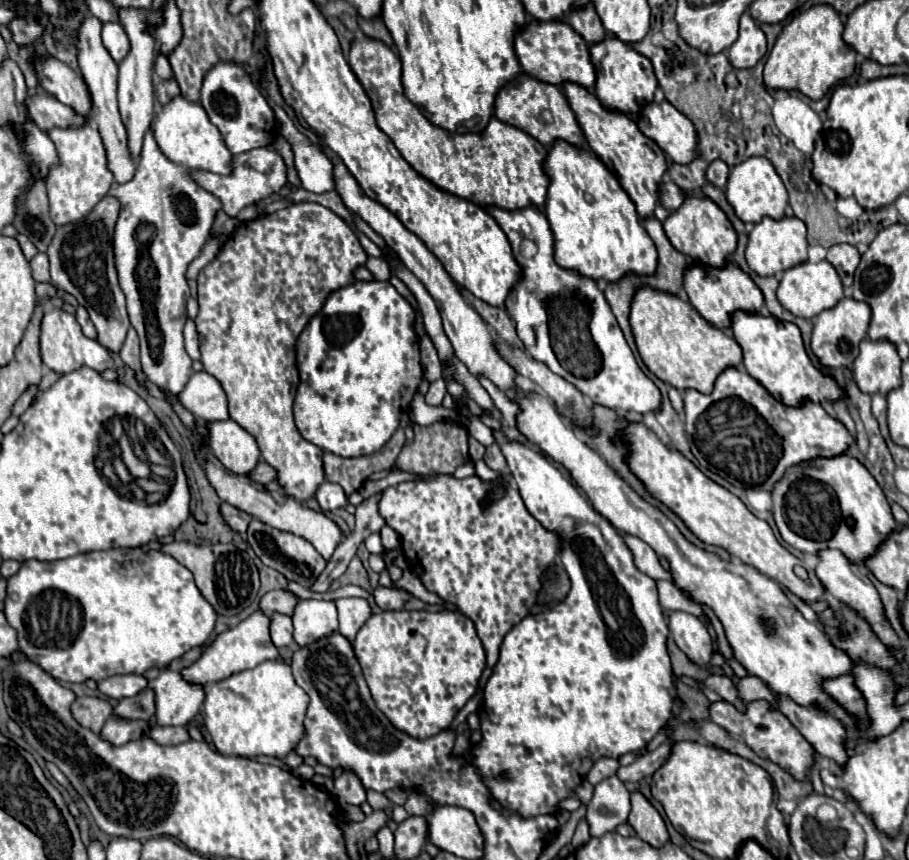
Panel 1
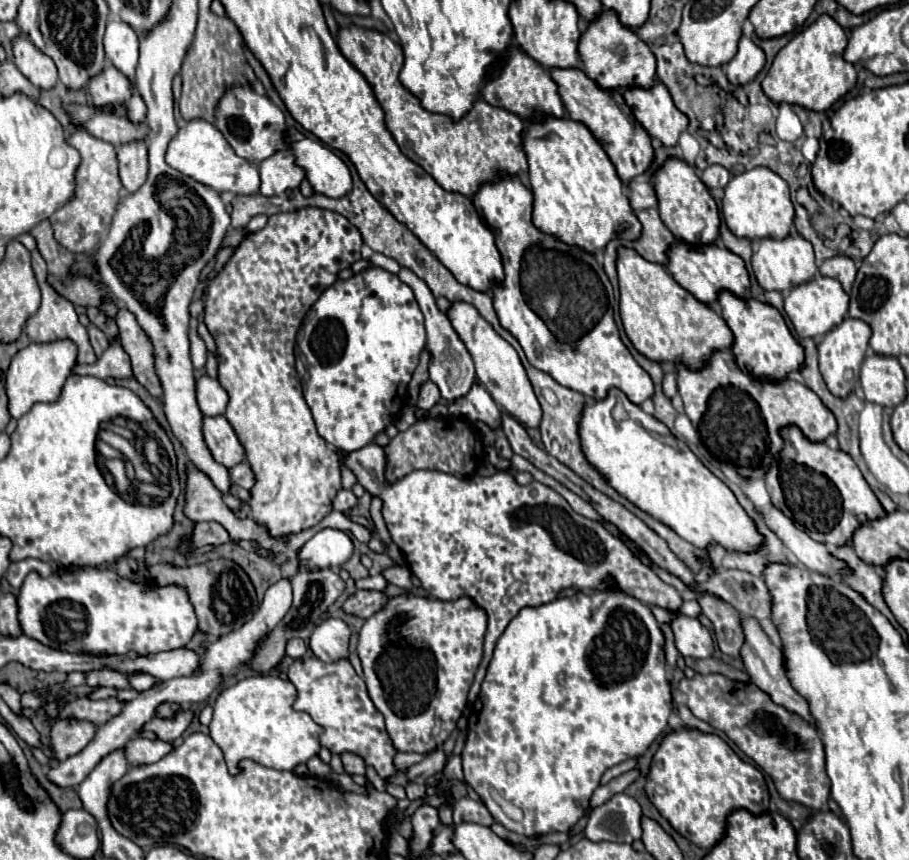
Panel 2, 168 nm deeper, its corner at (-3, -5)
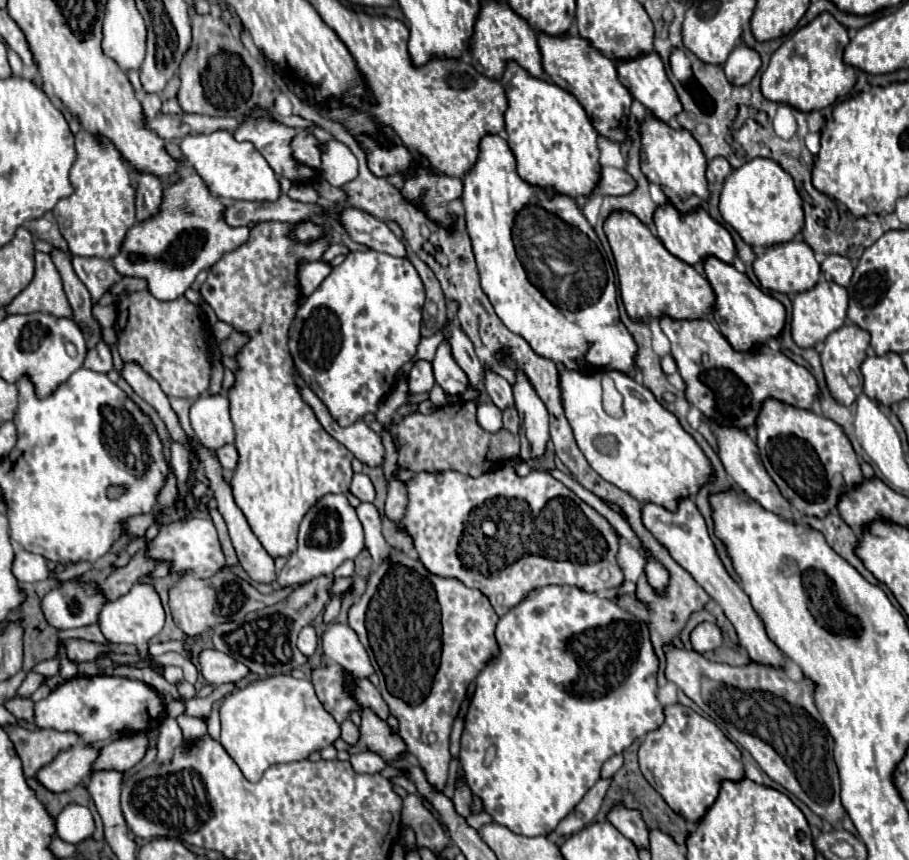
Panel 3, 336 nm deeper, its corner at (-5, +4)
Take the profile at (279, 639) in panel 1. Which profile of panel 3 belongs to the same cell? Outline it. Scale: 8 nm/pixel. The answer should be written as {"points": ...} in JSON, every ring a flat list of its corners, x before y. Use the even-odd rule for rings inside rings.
{"points":[[311,625,301,629,299,639,297,639,297,647,307,657,311,657,315,653,315,649,317,649,317,633,315,633,315,629]]}

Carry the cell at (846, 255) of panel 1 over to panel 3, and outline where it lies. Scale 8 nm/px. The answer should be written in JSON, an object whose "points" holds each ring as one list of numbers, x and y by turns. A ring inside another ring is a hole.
{"points":[[827,255,825,261,821,263,821,273,825,275,827,281,835,281,835,283,847,287,851,281,851,275,853,275,853,265,843,255]]}

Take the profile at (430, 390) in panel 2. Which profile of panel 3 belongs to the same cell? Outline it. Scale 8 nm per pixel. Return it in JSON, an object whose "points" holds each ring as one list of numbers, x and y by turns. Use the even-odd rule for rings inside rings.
{"points":[[417,361,409,375,409,389,411,393,429,393,435,385,433,369,429,361]]}

